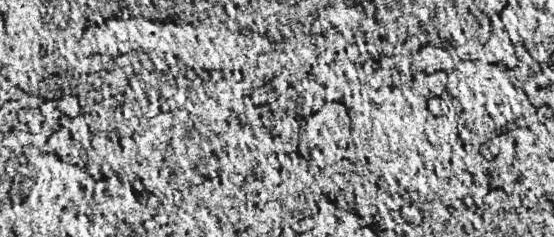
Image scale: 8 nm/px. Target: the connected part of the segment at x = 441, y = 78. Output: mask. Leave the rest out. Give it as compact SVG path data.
M436 70L426 78L426 82L422 86L430 96L440 96L446 90L446 84L448 84L448 72Z

